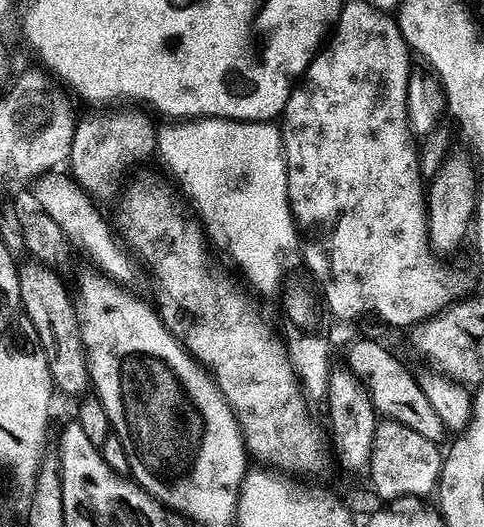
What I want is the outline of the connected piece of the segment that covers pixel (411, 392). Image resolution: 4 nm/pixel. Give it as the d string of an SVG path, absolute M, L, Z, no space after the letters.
M357 339L345 351L348 370L367 389L378 416L394 423L407 425L407 429L415 429L415 433L423 433L431 442L442 442L443 428L439 421L439 413L431 409L431 401L427 401L427 393L423 393L420 385L415 386L413 375L384 347L373 339Z

